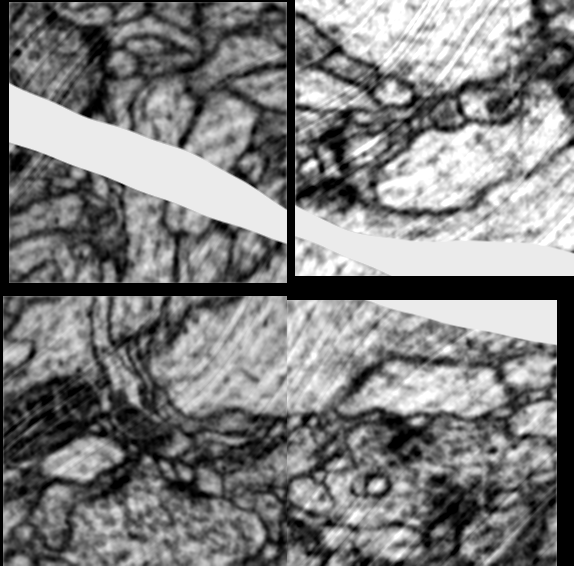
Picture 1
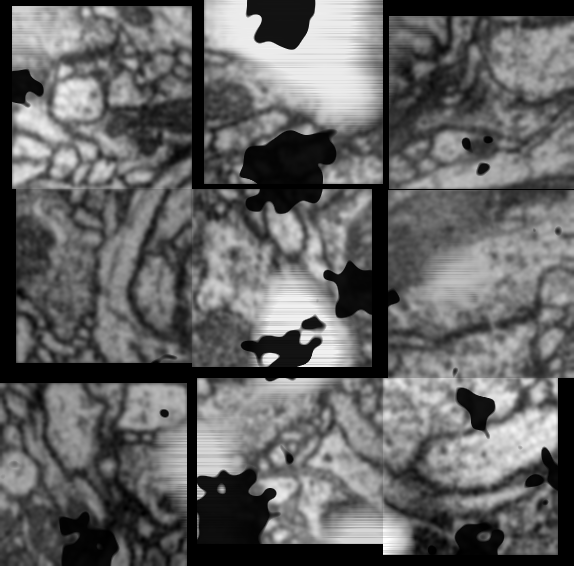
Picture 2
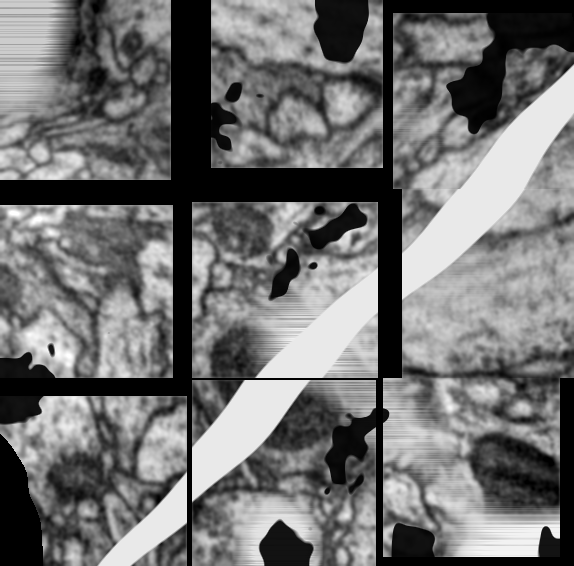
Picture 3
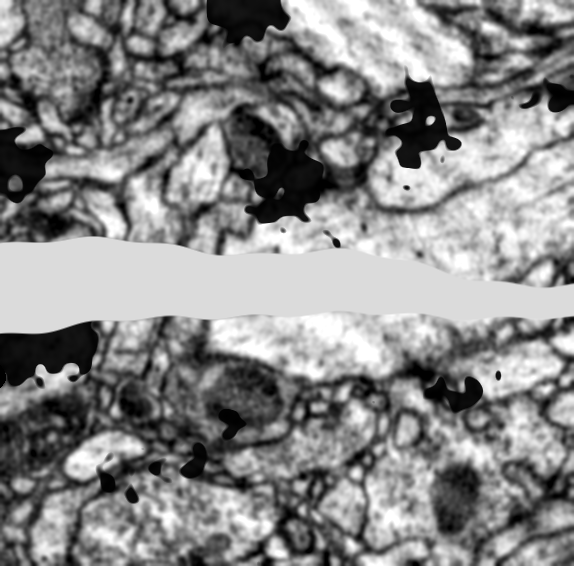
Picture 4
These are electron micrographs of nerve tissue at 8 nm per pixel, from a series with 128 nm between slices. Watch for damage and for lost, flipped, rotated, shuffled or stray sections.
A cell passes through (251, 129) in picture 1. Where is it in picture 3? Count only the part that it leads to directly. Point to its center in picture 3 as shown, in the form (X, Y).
(168, 263)

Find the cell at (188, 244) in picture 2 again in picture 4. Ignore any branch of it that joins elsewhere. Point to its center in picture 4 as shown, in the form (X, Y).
(236, 186)

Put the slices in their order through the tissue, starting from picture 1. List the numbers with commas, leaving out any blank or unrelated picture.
1, 4, 3, 2

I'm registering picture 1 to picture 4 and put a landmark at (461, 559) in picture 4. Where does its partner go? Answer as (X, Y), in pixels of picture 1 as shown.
(445, 554)

